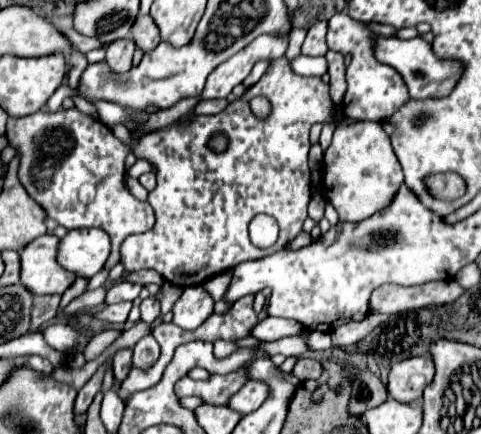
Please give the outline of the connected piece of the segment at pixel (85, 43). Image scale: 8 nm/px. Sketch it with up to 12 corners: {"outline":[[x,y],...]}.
{"outline":[[74,29],[63,32],[82,53],[102,46],[98,38],[87,38]]}

